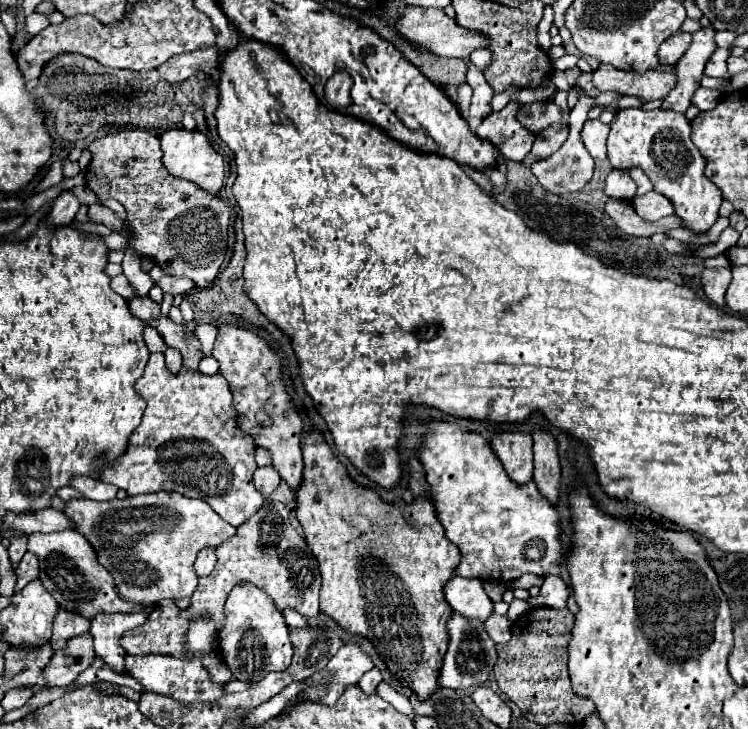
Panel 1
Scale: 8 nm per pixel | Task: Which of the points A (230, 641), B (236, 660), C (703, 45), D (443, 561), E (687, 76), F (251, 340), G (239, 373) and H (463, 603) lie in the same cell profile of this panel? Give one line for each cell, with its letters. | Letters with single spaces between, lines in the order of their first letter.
A B
C E
D
F G
H

